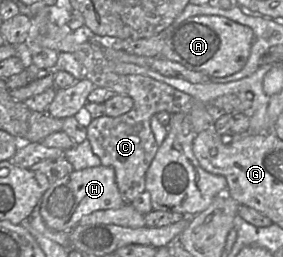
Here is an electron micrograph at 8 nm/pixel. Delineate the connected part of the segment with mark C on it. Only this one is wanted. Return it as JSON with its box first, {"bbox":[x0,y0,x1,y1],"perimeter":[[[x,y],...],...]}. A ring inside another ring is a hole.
{"bbox":[73,46,194,204],"perimeter":[[[99,46],[82,47],[81,50],[76,50],[73,52],[73,54],[76,57],[76,59],[79,61],[79,63],[82,65],[82,67],[84,68],[85,79],[90,80],[96,87],[112,90],[113,92],[115,92],[116,95],[126,95],[126,96],[129,96],[133,99],[133,102],[134,102],[133,107],[127,113],[122,114],[122,115],[117,116],[117,117],[110,117],[107,115],[97,117],[97,118],[93,119],[90,122],[90,124],[88,125],[88,127],[86,128],[87,129],[87,138],[86,139],[90,142],[93,153],[99,157],[102,166],[112,167],[114,169],[115,176],[116,176],[116,183],[117,183],[118,189],[120,191],[120,194],[121,194],[122,198],[124,199],[124,201],[126,202],[126,204],[131,204],[132,200],[134,200],[137,196],[139,196],[141,193],[143,193],[145,191],[145,189],[146,189],[146,186],[145,186],[146,173],[147,173],[154,157],[156,156],[158,149],[159,149],[159,145],[156,143],[154,134],[153,134],[153,132],[151,130],[151,126],[150,126],[150,120],[151,120],[152,116],[156,115],[157,113],[159,113],[161,111],[166,111],[170,114],[188,113],[194,105],[194,99],[189,94],[184,93],[182,91],[179,91],[179,90],[167,85],[166,83],[163,83],[161,81],[157,81],[157,80],[152,79],[150,77],[142,76],[142,75],[121,75],[119,73],[113,71],[113,69],[112,69],[113,63],[123,63],[123,62],[113,62],[113,61],[107,59],[103,54],[103,49]]]}

